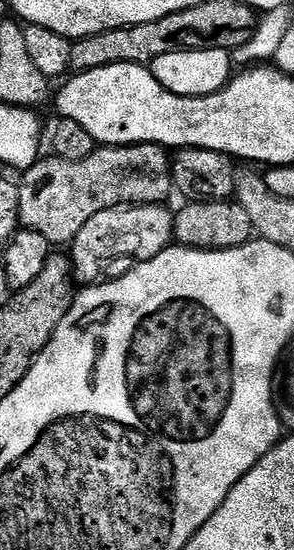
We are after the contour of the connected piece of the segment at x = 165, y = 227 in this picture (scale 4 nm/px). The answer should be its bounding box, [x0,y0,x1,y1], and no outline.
[69,204,175,287]

